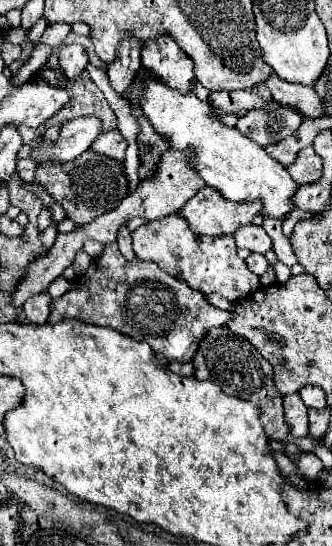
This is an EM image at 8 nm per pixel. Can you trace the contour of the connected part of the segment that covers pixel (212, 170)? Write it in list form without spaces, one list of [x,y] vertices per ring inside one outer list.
[[[155,74],[145,82],[145,94],[141,98],[141,108],[147,120],[155,126],[155,132],[165,134],[169,148],[183,150],[195,148],[195,168],[207,186],[221,192],[231,202],[253,202],[261,200],[261,216],[271,216],[285,220],[293,206],[293,194],[299,184],[289,176],[287,168],[273,160],[259,144],[251,142],[239,130],[223,126],[211,116],[211,104],[199,100],[195,94],[179,94],[165,86]]]

